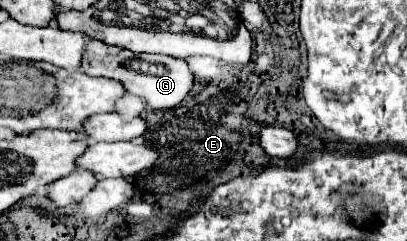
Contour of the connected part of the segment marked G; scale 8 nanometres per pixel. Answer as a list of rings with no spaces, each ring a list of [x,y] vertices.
[[[94,40],[92,44],[88,44],[88,54],[84,56],[84,66],[80,70],[88,76],[106,76],[120,80],[126,92],[142,96],[154,110],[170,110],[178,106],[196,84],[196,76],[180,58],[162,54],[136,54],[120,46],[110,46],[102,40]]]

